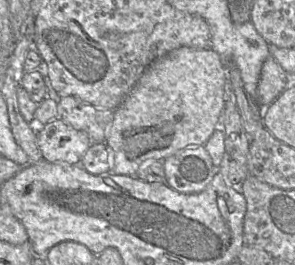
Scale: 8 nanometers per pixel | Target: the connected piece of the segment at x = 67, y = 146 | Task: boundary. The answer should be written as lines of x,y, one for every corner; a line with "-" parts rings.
55,118
37,132
43,159
51,163
77,165
92,144
88,135

